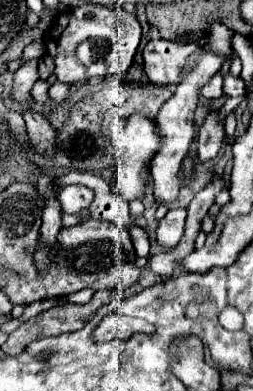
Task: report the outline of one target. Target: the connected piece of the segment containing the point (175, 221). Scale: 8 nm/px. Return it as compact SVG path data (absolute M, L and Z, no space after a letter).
M173 208L167 212L167 216L159 222L157 228L157 242L163 248L175 248L183 236L185 230L185 218L187 218L187 208Z

